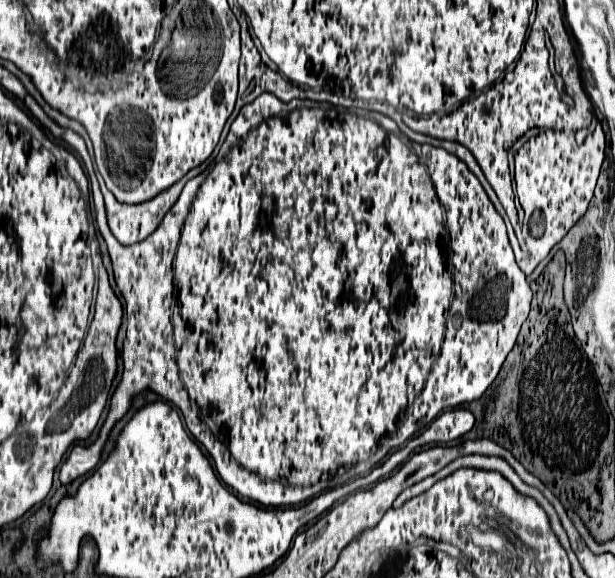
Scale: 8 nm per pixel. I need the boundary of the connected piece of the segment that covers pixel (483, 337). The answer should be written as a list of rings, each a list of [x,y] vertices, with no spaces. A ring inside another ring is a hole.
[[[264,92],[264,94],[260,94],[254,102],[246,104],[244,108],[240,110],[214,161],[203,173],[190,179],[185,184],[177,202],[168,210],[168,214],[162,218],[162,222],[158,224],[158,228],[154,230],[154,234],[150,234],[150,238],[146,238],[146,240],[142,240],[142,242],[136,242],[136,244],[130,244],[130,246],[120,244],[120,242],[114,238],[114,234],[110,232],[110,228],[108,228],[104,204],[102,204],[102,202],[96,202],[98,230],[100,230],[102,238],[104,238],[106,244],[108,244],[108,252],[110,252],[112,266],[114,266],[116,286],[120,288],[120,292],[122,292],[122,296],[124,296],[124,300],[126,300],[128,336],[126,336],[124,350],[122,350],[124,374],[122,374],[120,386],[116,388],[116,392],[114,392],[114,396],[112,396],[112,412],[108,414],[106,424],[103,424],[100,428],[98,440],[96,440],[94,444],[88,444],[88,446],[81,446],[80,444],[74,445],[70,456],[68,456],[66,462],[62,464],[62,468],[60,468],[60,482],[62,482],[62,484],[70,484],[74,478],[86,474],[88,470],[92,470],[92,468],[100,462],[102,452],[104,452],[104,444],[106,444],[106,440],[108,440],[114,424],[120,422],[120,420],[126,416],[126,412],[128,412],[130,406],[132,406],[134,396],[138,396],[138,394],[140,394],[142,390],[146,390],[146,388],[150,388],[152,392],[156,392],[158,396],[162,396],[164,400],[168,400],[168,402],[172,402],[176,408],[180,408],[180,412],[184,414],[186,424],[188,424],[188,428],[190,428],[192,434],[196,434],[196,432],[194,432],[194,406],[196,406],[200,420],[210,428],[210,432],[212,432],[214,438],[216,438],[214,444],[206,444],[206,440],[200,440],[200,444],[204,444],[206,450],[208,450],[208,454],[212,456],[214,468],[216,468],[218,476],[222,478],[222,482],[224,482],[226,486],[234,488],[234,492],[238,492],[238,494],[240,494],[239,497],[242,496],[242,499],[247,498],[247,500],[254,501],[264,507],[275,508],[302,504],[302,502],[318,496],[318,494],[324,492],[324,490],[336,488],[336,486],[348,482],[350,478],[356,478],[356,476],[362,476],[362,474],[370,472],[370,468],[374,468],[380,460],[384,460],[384,458],[390,454],[392,448],[402,446],[410,436],[414,436],[418,430],[426,428],[442,410],[446,410],[446,408],[456,408],[456,406],[460,406],[460,404],[478,400],[478,398],[486,392],[486,388],[494,382],[494,378],[496,378],[502,362],[506,360],[508,352],[510,352],[512,346],[515,345],[518,332],[520,332],[520,326],[522,326],[524,320],[528,318],[532,301],[532,290],[530,286],[528,286],[526,278],[524,278],[524,272],[522,272],[522,270],[518,268],[518,264],[514,262],[514,254],[512,254],[512,248],[510,248],[510,242],[508,242],[508,236],[506,236],[506,226],[504,226],[502,216],[496,212],[496,208],[494,208],[494,204],[490,202],[490,198],[486,196],[482,184],[480,184],[478,178],[468,170],[468,166],[466,166],[460,158],[456,158],[454,154],[446,152],[444,148],[434,148],[434,146],[430,146],[430,144],[416,144],[416,142],[408,140],[398,128],[386,126],[386,122],[382,122],[382,118],[386,118],[386,116],[380,116],[380,114],[378,114],[378,116],[372,116],[372,112],[366,112],[366,110],[346,110],[346,108],[342,108],[342,106],[316,104],[316,102],[310,102],[310,100],[292,100],[292,102],[284,104],[284,102],[278,100],[274,94]],[[448,234],[450,234],[450,260],[448,260],[448,248],[446,248]],[[412,254],[414,254],[414,264],[416,264],[416,260],[418,260],[418,266],[420,266],[418,272],[422,272],[422,274],[414,274],[414,278],[412,278],[412,268],[410,268],[410,266],[412,266]],[[184,398],[186,398],[192,406],[184,406]]]

